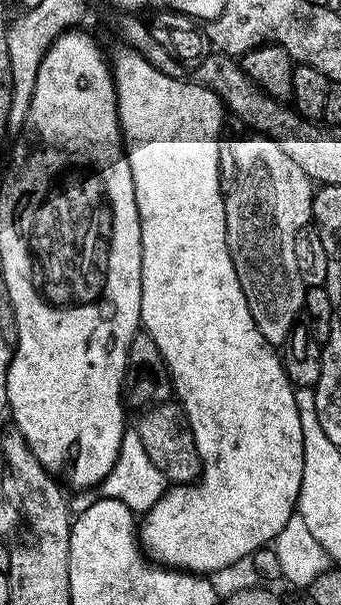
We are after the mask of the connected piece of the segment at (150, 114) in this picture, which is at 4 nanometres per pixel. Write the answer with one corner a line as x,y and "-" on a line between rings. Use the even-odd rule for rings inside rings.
121,46
121,51
111,56
110,66
112,69
112,80
116,86
116,108
118,109
118,121
120,122
120,134
124,136
124,152
128,154
130,161
130,173
134,177
134,193
136,194
136,204
138,205
138,213
140,214
140,232
142,233
142,301
140,302
140,321
143,330
154,341
154,345
158,345
158,353
162,353
162,357
168,366
168,372
172,374
172,385
174,388
175,398
183,407
186,417
190,421
190,429
196,438
198,445
198,453
200,454
200,477
194,483
182,483
172,485
165,490
164,495
158,500
153,507
143,516
142,522
138,527
138,534
143,550
146,552
147,558
157,565
171,567
173,569
183,569
193,573
212,573
208,571
224,571
227,567
232,567
235,563
240,563
251,557
259,547
269,546
275,540
276,534
282,529
282,525
286,525
286,521
290,521
292,515
297,514
298,504
300,501
300,486
302,485
302,465
304,464
304,442
302,441
302,417
298,413
298,405
296,404
296,388
293,387
288,379
288,374
284,372
284,360
281,352
277,350
273,344
266,341
266,337
262,337
262,333
258,329
258,325
254,321
254,317
250,313
250,305
246,305
246,293
242,293
240,282
238,281
238,273
234,269
234,261
230,257
230,249
228,248
228,234
226,233
226,209
224,201
226,198
225,192
220,186
220,161
222,152
220,152
220,131
225,130
226,108
221,103
219,96
210,88
197,81
189,81
185,78
176,78
167,76
158,69
154,69
154,65
150,65
150,61
146,61
146,57
142,57
137,51
131,47

